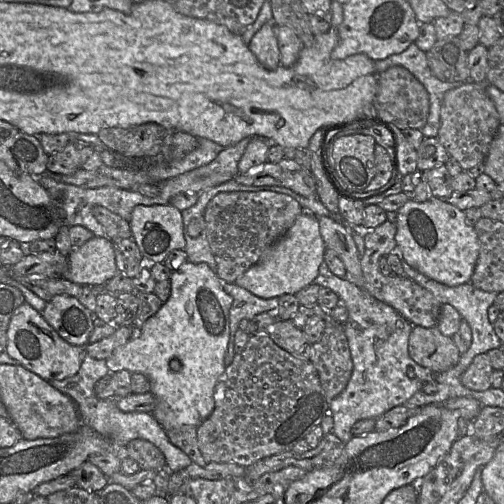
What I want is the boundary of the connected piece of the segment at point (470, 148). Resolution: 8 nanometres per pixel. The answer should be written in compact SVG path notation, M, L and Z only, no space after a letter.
M474 81L462 83L447 91L442 101L437 138L464 171L475 170L482 165L501 124L484 84Z

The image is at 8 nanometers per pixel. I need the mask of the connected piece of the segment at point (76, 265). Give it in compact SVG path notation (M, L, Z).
M94 236L70 253L65 278L82 286L104 286L117 271L113 242Z

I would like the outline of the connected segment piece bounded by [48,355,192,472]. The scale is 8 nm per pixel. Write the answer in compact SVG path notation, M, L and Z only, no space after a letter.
M86 355L75 375L63 380L48 382L73 400L83 424L107 437L113 445L113 450L116 447L127 446L134 439L144 439L154 444L164 454L167 472L176 472L189 466L192 460L170 442L165 430L150 413L123 412L117 407L115 399L100 399L96 396L96 383L109 372L106 360L94 359Z

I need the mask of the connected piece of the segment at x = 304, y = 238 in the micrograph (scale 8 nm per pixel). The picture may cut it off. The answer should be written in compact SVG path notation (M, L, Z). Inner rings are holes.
M304 212L256 264L237 278L235 283L260 298L268 299L284 294L295 295L302 288L314 283L319 267L324 262L325 249L318 217Z

